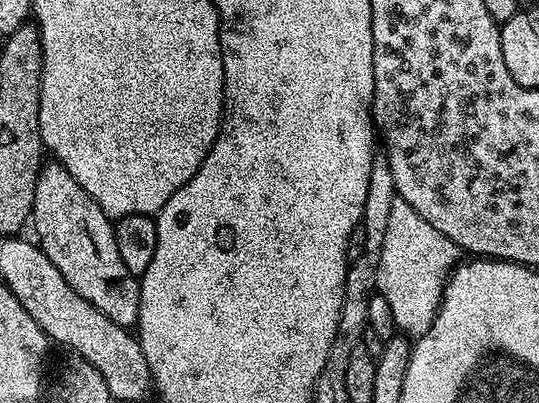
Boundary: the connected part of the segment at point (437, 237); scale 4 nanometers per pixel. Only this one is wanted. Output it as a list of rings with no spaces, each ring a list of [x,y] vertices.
[[[398,198],[393,202],[385,229],[385,246],[381,246],[375,287],[378,295],[389,302],[393,322],[404,337],[418,338],[427,333],[443,303],[443,286],[460,256],[461,249],[445,238],[441,230],[433,230],[433,226],[429,226],[409,202]]]

